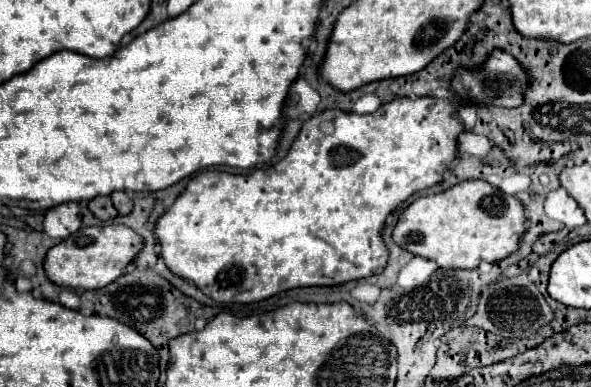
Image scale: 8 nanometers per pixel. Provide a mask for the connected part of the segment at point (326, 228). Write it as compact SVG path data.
M494 51L476 73L460 69L452 87L456 89L452 99L404 97L384 103L368 115L338 109L318 113L302 123L288 155L276 163L276 171L196 175L154 225L162 261L174 275L192 281L218 303L256 303L296 287L332 287L382 273L388 261L388 249L380 237L386 217L412 193L440 183L448 163L456 157L456 137L464 127L450 113L468 99L518 107L528 87L528 75L512 55Z

